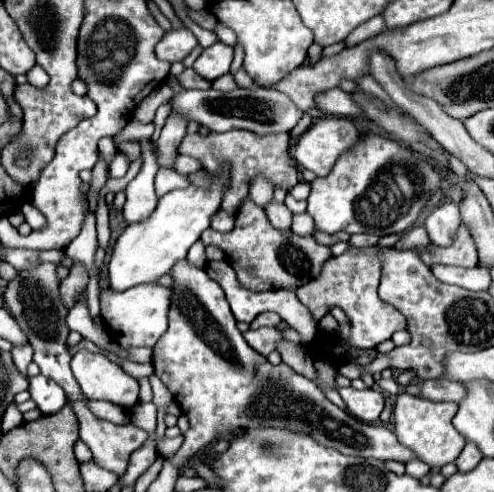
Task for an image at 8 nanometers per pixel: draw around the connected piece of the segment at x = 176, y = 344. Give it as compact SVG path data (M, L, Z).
M187 261L177 263L171 271L175 285L173 285L173 303L169 311L169 327L161 335L161 339L153 347L153 367L155 375L165 383L165 387L173 393L175 401L179 403L181 411L189 419L189 429L185 433L185 441L179 447L179 451L171 457L171 461L177 467L187 465L187 461L203 447L211 445L221 433L233 433L237 429L247 427L289 427L291 431L301 431L313 435L321 445L333 447L345 455L357 455L357 457L373 457L381 461L399 461L407 463L415 459L415 453L401 445L397 441L397 435L387 429L383 423L361 423L347 411L333 405L321 389L309 381L307 377L295 373L285 363L271 365L263 355L253 351L241 331L237 329L237 321L233 319L233 313L229 311L229 303L225 303L225 293L221 287L199 267L189 265Z

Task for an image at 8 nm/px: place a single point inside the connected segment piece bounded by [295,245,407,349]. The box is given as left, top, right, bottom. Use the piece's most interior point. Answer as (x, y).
(350, 281)

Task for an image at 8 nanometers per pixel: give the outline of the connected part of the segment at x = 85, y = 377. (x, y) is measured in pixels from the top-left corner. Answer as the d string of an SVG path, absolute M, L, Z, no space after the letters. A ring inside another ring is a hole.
M77 351L71 369L89 399L107 399L125 409L139 401L139 383L101 353Z

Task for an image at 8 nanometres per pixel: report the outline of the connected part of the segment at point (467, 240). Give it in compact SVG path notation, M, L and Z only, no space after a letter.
M459 227L455 241L449 247L429 245L423 249L415 249L421 261L427 267L433 265L457 265L457 267L477 267L477 249L473 247L473 239L465 227Z

